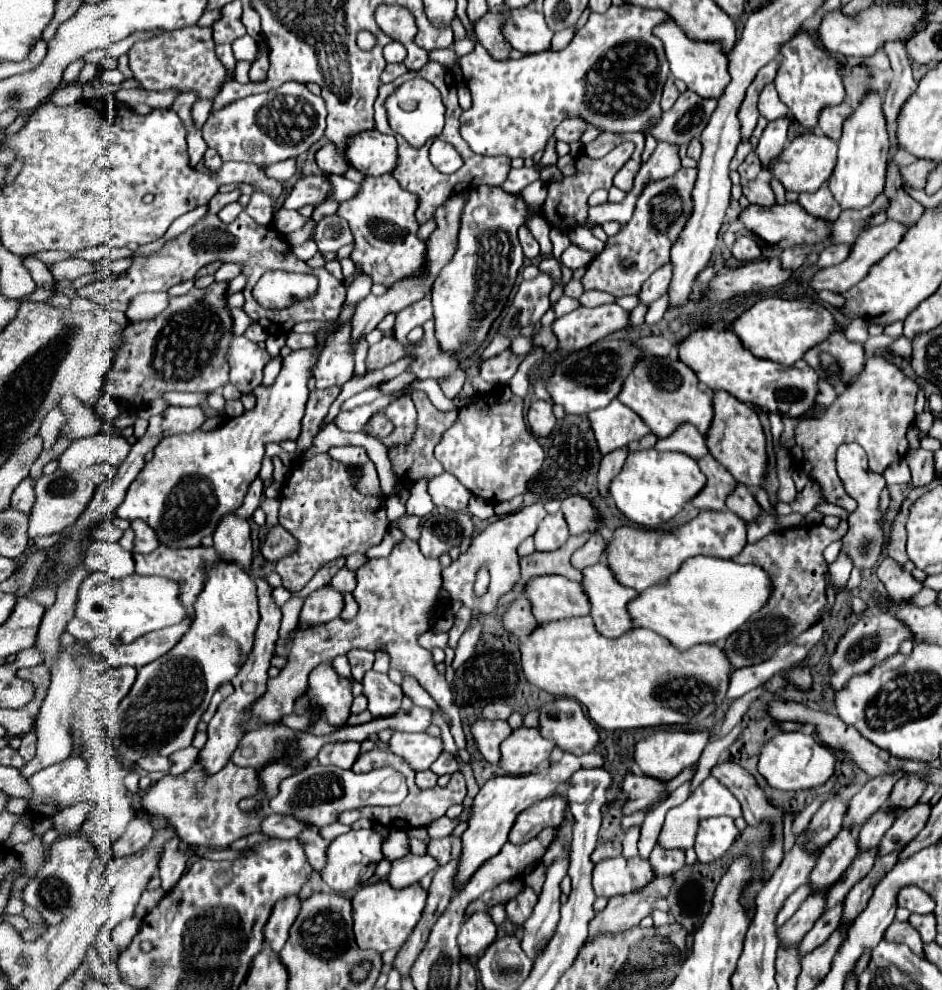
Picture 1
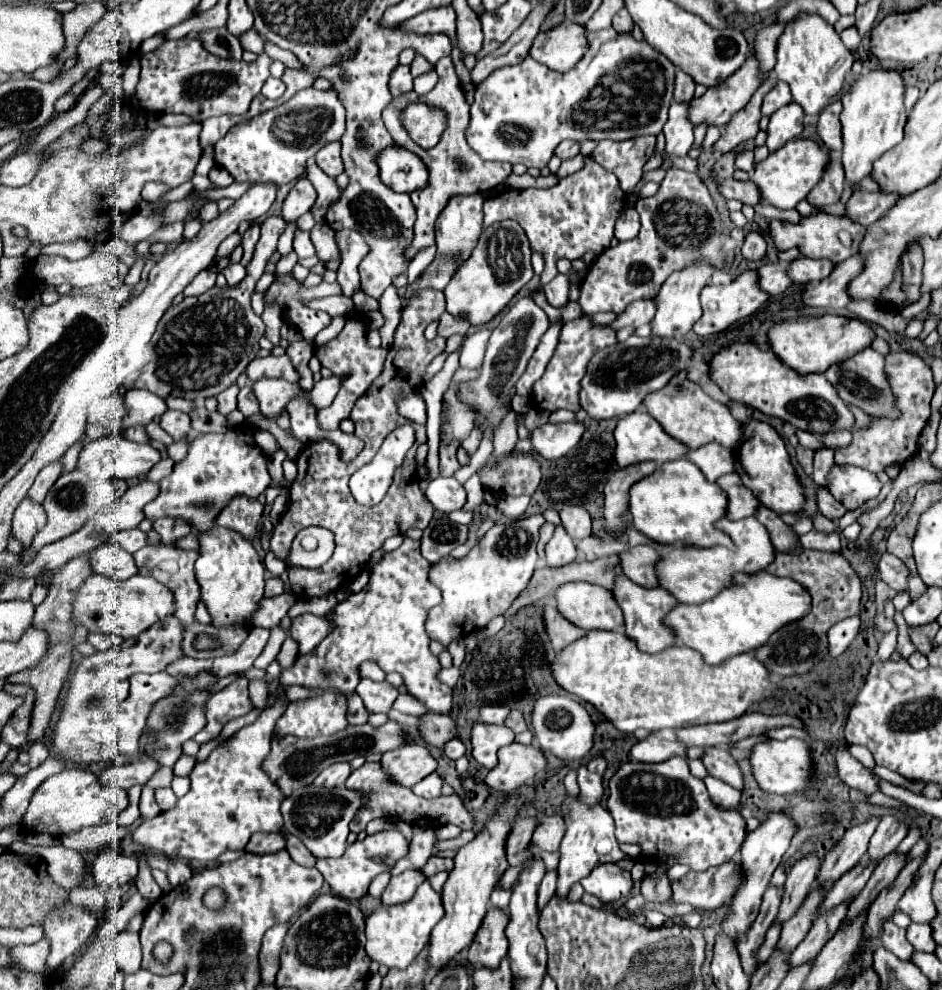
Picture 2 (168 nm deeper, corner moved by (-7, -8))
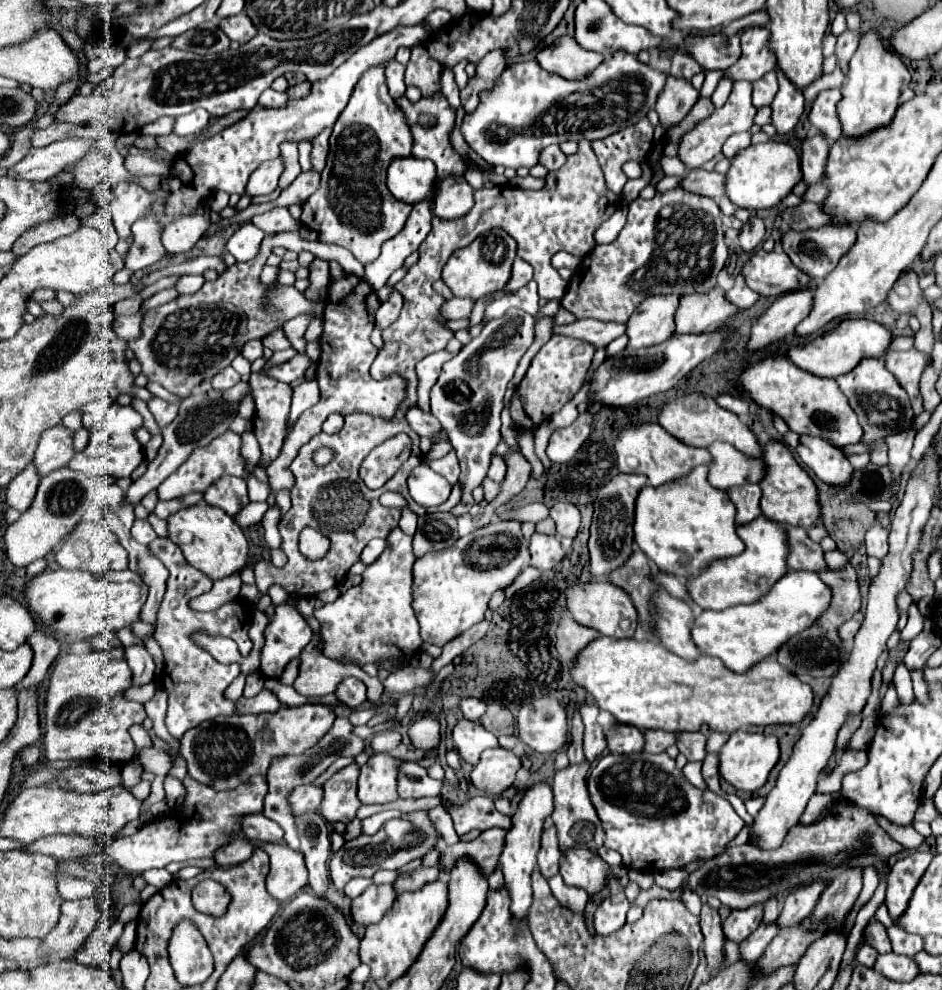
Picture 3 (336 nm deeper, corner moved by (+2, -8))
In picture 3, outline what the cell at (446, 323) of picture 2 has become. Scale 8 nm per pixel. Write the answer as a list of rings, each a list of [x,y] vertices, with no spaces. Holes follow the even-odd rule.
[[[447,299],[441,305],[441,315],[449,317],[449,319],[461,319],[461,317],[469,317],[471,309],[473,309],[471,299]]]

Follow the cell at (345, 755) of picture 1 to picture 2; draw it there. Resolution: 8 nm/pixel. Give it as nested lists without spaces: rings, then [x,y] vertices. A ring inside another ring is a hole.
[[[334,763],[332,767],[326,767],[316,779],[314,785],[324,785],[324,787],[342,787],[352,773],[348,763]]]

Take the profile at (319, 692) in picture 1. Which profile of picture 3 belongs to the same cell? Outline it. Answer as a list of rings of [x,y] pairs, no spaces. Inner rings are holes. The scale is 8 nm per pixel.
[[[325,705],[281,707],[275,713],[231,715],[205,721],[181,739],[181,753],[189,767],[189,777],[217,789],[237,787],[249,775],[265,775],[271,759],[279,755],[299,755],[313,747],[333,727],[335,711]]]

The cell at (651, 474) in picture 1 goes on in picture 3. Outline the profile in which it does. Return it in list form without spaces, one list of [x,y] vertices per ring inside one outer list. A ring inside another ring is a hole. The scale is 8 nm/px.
[[[695,467],[689,471],[685,477],[679,477],[675,481],[669,481],[661,487],[643,487],[637,495],[635,501],[635,541],[643,549],[643,553],[657,565],[661,571],[669,571],[673,575],[689,577],[689,575],[699,575],[703,567],[711,559],[721,559],[721,557],[731,557],[739,555],[745,545],[735,533],[735,505],[731,503],[729,495],[721,489],[715,489],[707,481],[707,467]]]

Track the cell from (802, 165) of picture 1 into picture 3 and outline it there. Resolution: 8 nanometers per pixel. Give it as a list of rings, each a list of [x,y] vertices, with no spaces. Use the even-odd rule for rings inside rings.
[[[767,141],[763,145],[749,145],[731,159],[727,173],[727,197],[743,209],[771,209],[777,207],[793,187],[803,179],[797,151],[781,141]]]

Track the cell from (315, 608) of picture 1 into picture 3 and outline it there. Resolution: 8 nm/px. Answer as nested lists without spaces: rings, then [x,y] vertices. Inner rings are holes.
[[[277,605],[275,617],[265,629],[265,647],[261,653],[261,673],[279,679],[291,659],[297,659],[309,645],[313,633],[305,619],[289,605]]]

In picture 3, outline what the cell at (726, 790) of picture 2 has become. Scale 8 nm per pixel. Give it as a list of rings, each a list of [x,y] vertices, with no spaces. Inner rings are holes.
[[[687,763],[687,765],[683,767],[683,775],[685,775],[687,781],[689,781],[691,785],[695,785],[697,789],[701,789],[701,791],[707,789],[707,783],[705,783],[705,779],[703,779],[703,775],[701,775],[701,763]]]

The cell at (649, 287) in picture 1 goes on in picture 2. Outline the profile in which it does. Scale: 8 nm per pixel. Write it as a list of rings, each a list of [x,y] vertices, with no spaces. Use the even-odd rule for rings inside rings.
[[[642,299],[642,301],[634,301],[630,303],[630,307],[626,307],[624,313],[620,313],[610,327],[614,327],[614,331],[622,329],[622,327],[640,327],[644,323],[650,323],[654,317],[654,301],[652,299]]]

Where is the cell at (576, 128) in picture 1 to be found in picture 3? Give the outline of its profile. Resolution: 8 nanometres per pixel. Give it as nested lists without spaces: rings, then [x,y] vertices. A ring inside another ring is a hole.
[[[549,145],[541,151],[541,157],[539,157],[539,163],[545,165],[549,171],[555,171],[559,169],[563,163],[567,161],[567,155],[559,149],[559,145]]]

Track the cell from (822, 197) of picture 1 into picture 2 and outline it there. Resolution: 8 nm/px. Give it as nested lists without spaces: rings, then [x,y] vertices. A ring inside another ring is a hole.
[[[832,155],[830,163],[826,165],[826,171],[824,171],[824,179],[818,183],[818,187],[814,187],[814,191],[810,191],[810,195],[806,197],[808,203],[812,207],[818,207],[818,205],[830,205],[830,203],[836,203],[842,195],[842,189],[844,189],[844,171],[842,171],[842,163],[836,155]]]

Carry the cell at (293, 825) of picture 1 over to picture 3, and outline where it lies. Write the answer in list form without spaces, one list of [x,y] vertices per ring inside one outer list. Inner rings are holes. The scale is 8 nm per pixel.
[[[237,839],[237,841],[221,847],[221,851],[217,851],[217,855],[213,855],[213,859],[219,867],[231,867],[231,865],[247,861],[253,853],[253,847],[255,845],[249,839]]]

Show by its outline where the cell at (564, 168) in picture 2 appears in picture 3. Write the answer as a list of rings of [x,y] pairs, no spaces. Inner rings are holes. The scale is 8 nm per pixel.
[[[527,175],[527,177],[513,177],[513,179],[509,179],[509,183],[519,187],[519,189],[541,189],[541,187],[545,187],[545,179],[535,179],[531,175]]]

